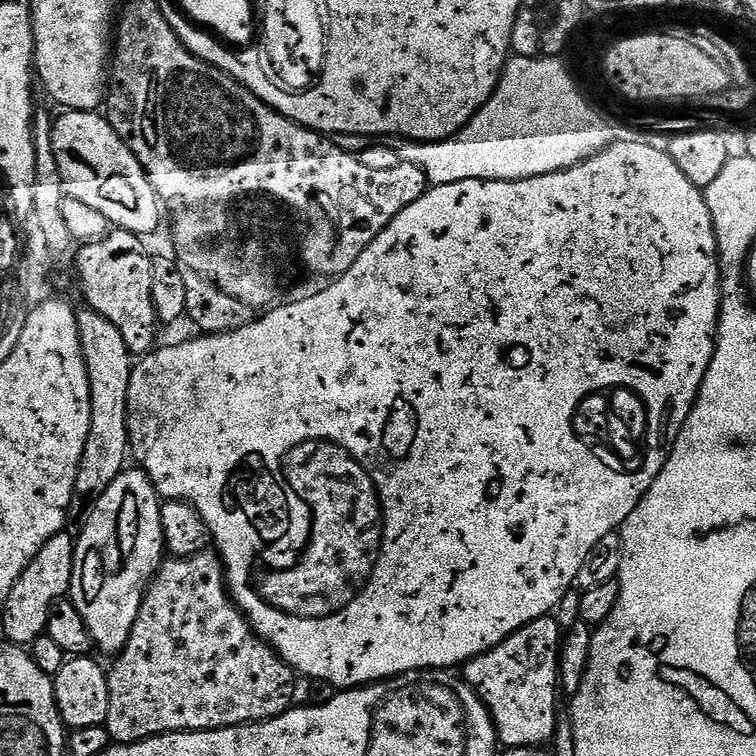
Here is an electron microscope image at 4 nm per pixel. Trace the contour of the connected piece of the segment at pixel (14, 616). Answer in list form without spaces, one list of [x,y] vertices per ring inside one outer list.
[[[71,531],[59,532],[54,538],[38,550],[38,554],[28,563],[26,570],[18,578],[6,606],[2,610],[4,616],[3,635],[13,644],[31,646],[40,636],[48,631],[48,619],[52,607],[61,603],[64,596],[73,591],[74,577],[76,574],[76,540],[71,536]]]

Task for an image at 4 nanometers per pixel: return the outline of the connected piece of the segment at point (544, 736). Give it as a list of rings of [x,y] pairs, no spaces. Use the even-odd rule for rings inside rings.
[[[551,615],[530,622],[522,630],[510,634],[497,648],[491,648],[486,654],[475,656],[463,665],[462,676],[471,688],[480,694],[484,705],[492,714],[496,723],[499,743],[509,748],[544,748],[556,736],[556,727],[560,724],[560,712],[556,709],[556,692],[560,688],[560,646],[562,628]]]

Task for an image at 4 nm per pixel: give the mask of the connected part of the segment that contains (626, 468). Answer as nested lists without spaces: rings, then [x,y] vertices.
[[[612,384],[603,385],[601,388],[593,389],[591,393],[585,393],[577,401],[575,414],[570,417],[574,429],[573,436],[576,444],[581,443],[585,451],[593,455],[593,459],[601,463],[608,472],[623,476],[627,473],[637,475],[646,467],[643,460],[644,449],[649,447],[650,441],[642,436],[636,436],[630,426],[614,412],[612,408]]]

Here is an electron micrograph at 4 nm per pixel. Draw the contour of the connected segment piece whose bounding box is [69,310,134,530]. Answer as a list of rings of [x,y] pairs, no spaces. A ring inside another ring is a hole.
[[[90,310],[77,315],[80,345],[91,382],[91,426],[87,436],[83,462],[76,479],[76,495],[69,508],[71,525],[82,530],[90,520],[92,506],[125,471],[130,456],[131,436],[128,433],[128,394],[134,358],[126,346],[121,331],[104,315]],[[126,462],[126,463],[125,463]]]

